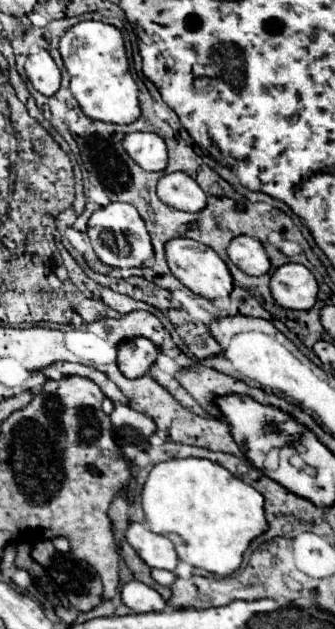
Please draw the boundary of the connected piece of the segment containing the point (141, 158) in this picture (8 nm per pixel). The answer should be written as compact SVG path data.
M128 133L122 141L126 153L146 171L164 171L168 163L166 143L156 133Z

